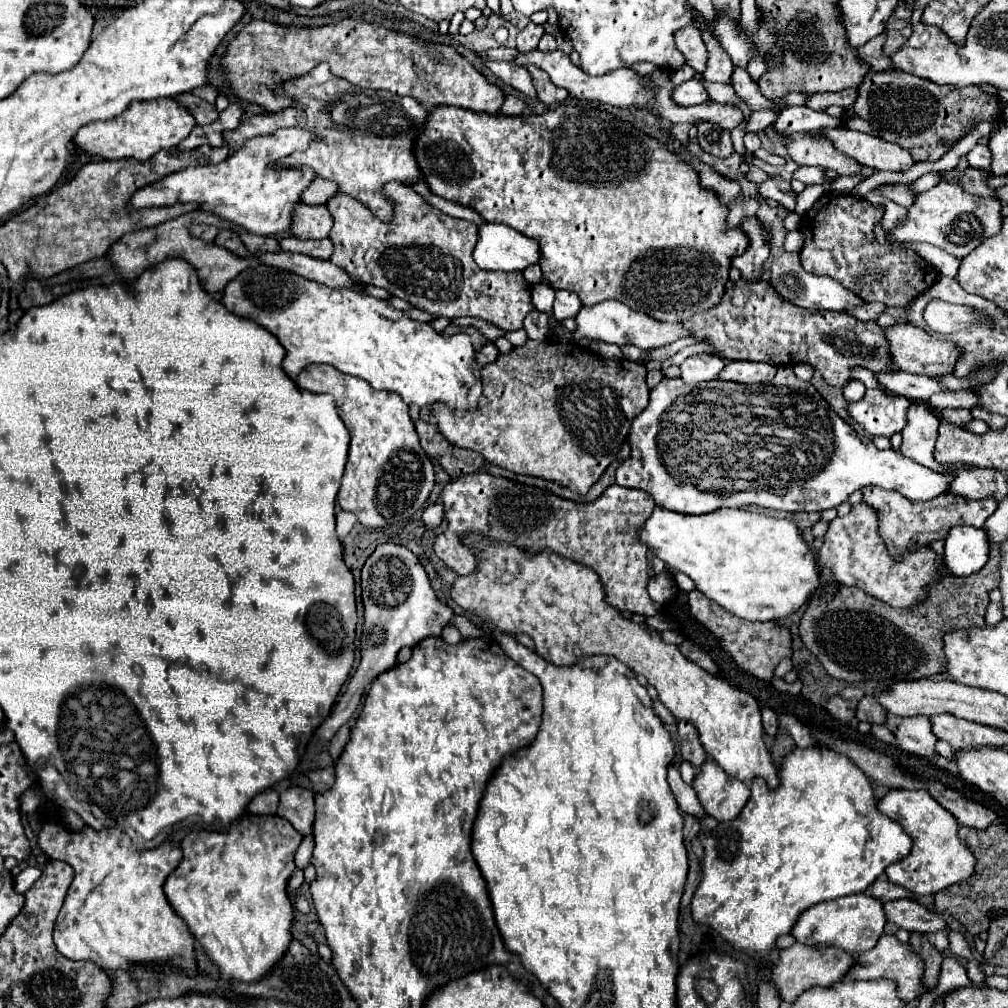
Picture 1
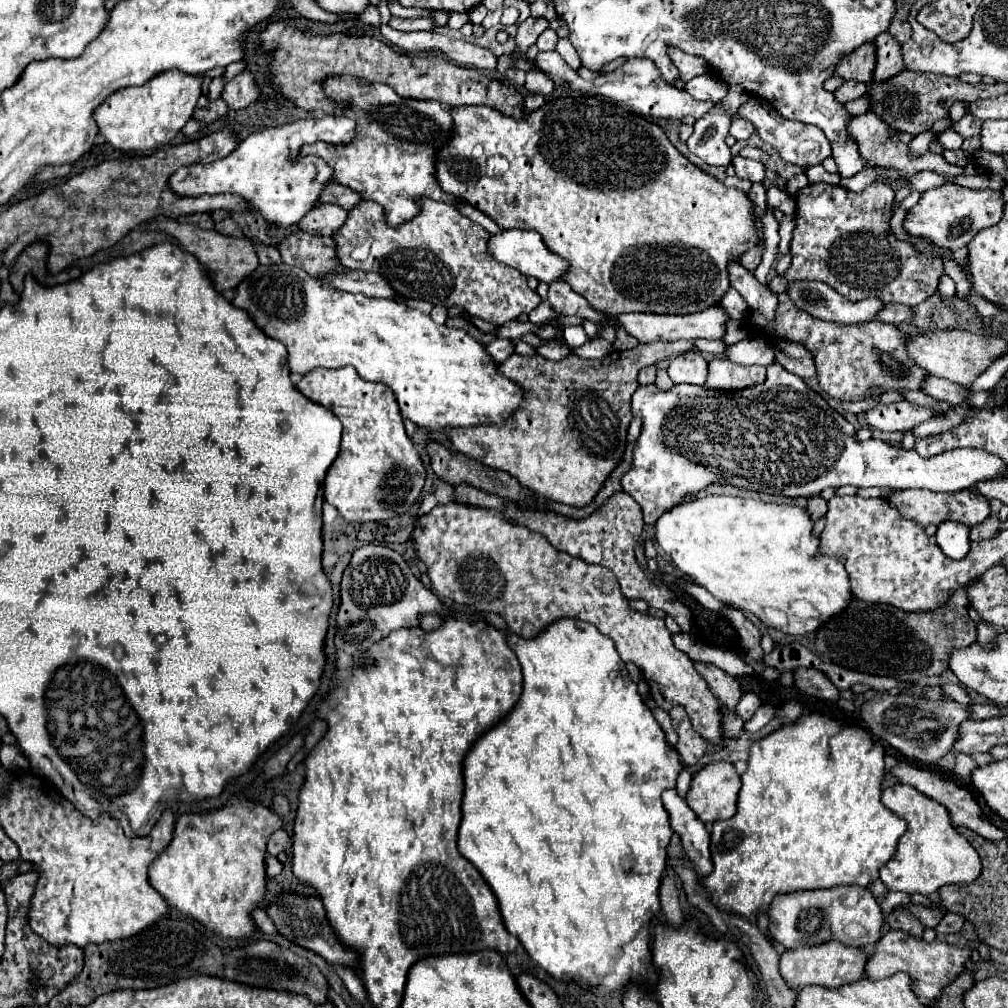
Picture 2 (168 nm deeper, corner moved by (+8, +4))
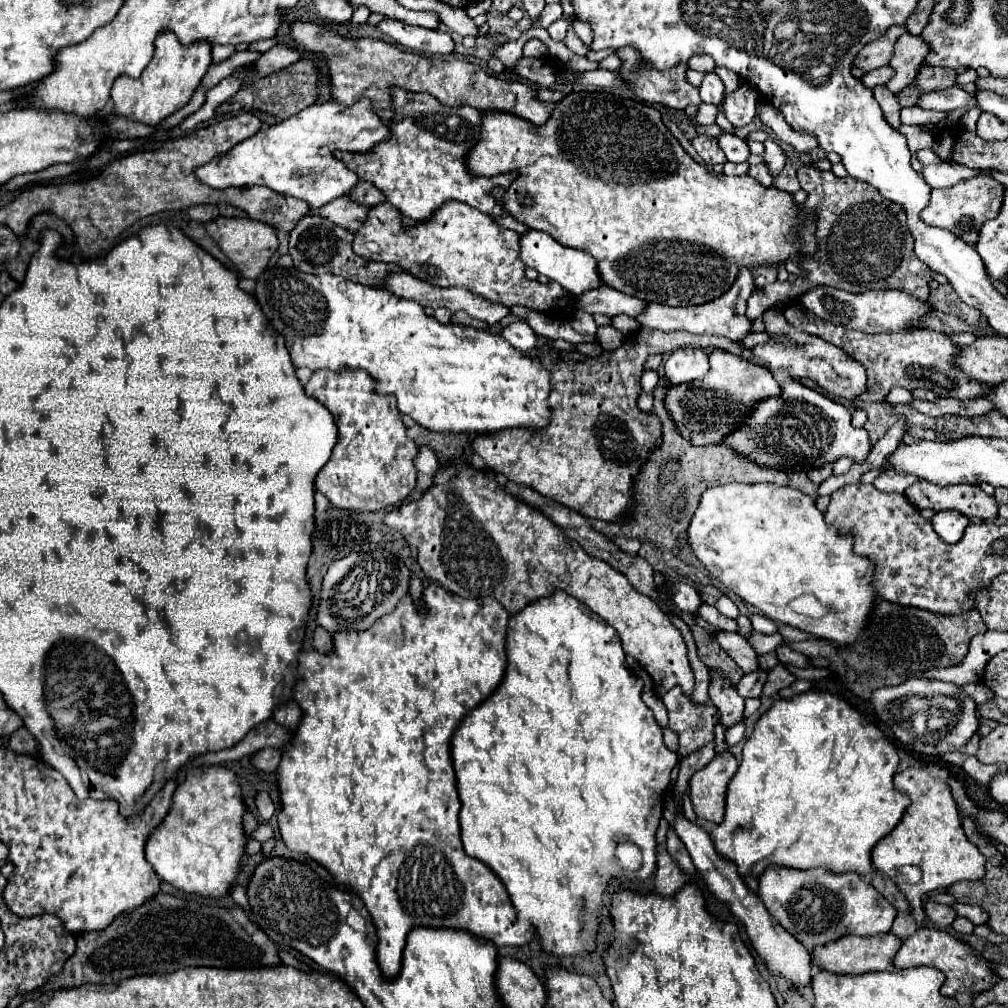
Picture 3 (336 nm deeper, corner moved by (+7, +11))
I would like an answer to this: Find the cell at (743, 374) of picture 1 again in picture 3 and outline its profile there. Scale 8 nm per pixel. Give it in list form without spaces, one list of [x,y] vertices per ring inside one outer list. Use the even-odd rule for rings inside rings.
[[[712,350],[708,356],[710,356],[710,372],[702,380],[696,380],[692,384],[678,384],[666,396],[668,410],[672,414],[672,420],[676,422],[676,432],[680,436],[684,436],[686,440],[690,440],[694,446],[718,444],[720,438],[726,432],[732,432],[734,424],[738,424],[738,420],[742,420],[742,416],[746,416],[746,412],[750,410],[750,404],[754,404],[756,400],[762,400],[766,396],[778,396],[778,392],[780,392],[776,378],[772,376],[772,372],[766,366],[748,362],[740,356],[734,356],[724,350]],[[694,388],[702,394],[710,392],[712,398],[722,398],[726,402],[704,402],[704,400],[688,402],[688,396],[692,394]]]

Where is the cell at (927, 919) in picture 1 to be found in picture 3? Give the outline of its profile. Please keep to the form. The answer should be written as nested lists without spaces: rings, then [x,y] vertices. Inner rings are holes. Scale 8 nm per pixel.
[[[924,902],[924,914],[929,918],[935,926],[946,930],[952,924],[952,920],[956,918],[956,912],[949,905],[938,904],[935,902]],[[936,906],[936,908],[934,908]]]

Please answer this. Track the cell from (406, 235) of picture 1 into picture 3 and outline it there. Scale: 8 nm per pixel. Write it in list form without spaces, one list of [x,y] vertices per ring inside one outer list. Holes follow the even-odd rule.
[[[446,200],[430,220],[418,222],[414,226],[404,226],[400,212],[388,202],[370,208],[360,230],[354,232],[352,250],[366,258],[378,262],[398,264],[410,276],[430,282],[434,286],[450,288],[462,286],[472,294],[482,296],[490,302],[510,306],[526,306],[538,312],[558,312],[562,298],[562,312],[574,310],[572,296],[558,284],[530,282],[524,276],[524,264],[518,260],[518,234],[498,226],[490,216],[462,204],[458,200]]]

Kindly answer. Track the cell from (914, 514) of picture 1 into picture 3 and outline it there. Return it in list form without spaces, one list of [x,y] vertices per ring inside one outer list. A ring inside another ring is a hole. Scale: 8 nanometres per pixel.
[[[918,480],[910,488],[906,488],[904,496],[918,510],[926,510],[926,508],[934,512],[956,510],[968,518],[978,518],[978,520],[996,518],[998,512],[996,500],[984,494],[980,486],[972,486],[972,484],[938,488],[934,484],[926,484],[924,480]]]

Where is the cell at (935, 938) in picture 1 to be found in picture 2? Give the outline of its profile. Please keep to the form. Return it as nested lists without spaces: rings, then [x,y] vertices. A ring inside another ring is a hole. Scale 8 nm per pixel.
[[[945,913],[945,917],[941,919],[941,923],[935,927],[935,931],[937,931],[939,935],[959,933],[959,931],[963,929],[963,925],[965,925],[965,921],[963,921],[961,915],[957,915],[957,913]]]

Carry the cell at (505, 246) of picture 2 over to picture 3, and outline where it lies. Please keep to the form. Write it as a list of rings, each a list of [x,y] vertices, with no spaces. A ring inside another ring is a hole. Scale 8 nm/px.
[[[528,230],[526,234],[520,234],[520,260],[528,266],[534,268],[536,272],[548,276],[550,280],[558,282],[564,290],[572,292],[574,296],[580,296],[582,292],[590,290],[590,288],[598,288],[602,282],[598,278],[598,270],[596,270],[596,260],[584,252],[584,250],[570,250],[568,246],[562,246],[560,242],[556,242],[550,234],[540,232],[540,230]]]

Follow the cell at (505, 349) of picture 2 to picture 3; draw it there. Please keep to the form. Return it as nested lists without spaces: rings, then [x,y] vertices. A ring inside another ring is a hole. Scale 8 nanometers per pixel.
[[[514,322],[502,330],[502,336],[510,342],[512,348],[520,352],[528,352],[536,346],[536,334],[526,322]]]

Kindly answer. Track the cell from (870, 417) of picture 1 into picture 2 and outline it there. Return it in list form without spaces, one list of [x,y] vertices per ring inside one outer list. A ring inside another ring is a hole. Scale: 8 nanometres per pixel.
[[[899,401],[891,405],[877,405],[867,411],[867,425],[879,431],[911,431],[915,425],[931,417],[937,417],[937,413],[909,401]]]

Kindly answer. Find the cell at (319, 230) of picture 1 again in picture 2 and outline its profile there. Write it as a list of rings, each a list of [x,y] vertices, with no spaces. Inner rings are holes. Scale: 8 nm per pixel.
[[[321,203],[319,207],[311,209],[299,223],[301,231],[309,231],[311,235],[333,235],[347,219],[347,211],[339,205]]]

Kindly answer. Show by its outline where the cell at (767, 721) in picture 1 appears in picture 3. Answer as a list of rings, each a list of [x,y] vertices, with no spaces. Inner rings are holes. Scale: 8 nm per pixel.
[[[758,670],[752,674],[744,674],[742,680],[736,684],[736,688],[742,698],[758,698],[762,694],[764,682],[766,682],[766,672]]]

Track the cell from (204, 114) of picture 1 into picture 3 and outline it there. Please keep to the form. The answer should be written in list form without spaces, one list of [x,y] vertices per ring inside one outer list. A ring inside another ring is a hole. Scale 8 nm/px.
[[[300,60],[300,62],[294,62],[282,68],[280,72],[272,76],[266,76],[262,80],[256,80],[250,86],[240,88],[232,98],[228,98],[228,102],[224,102],[216,110],[216,114],[224,114],[230,110],[262,110],[262,112],[268,112],[280,118],[288,118],[316,102],[316,94],[318,94],[316,82],[318,82],[318,74],[316,74],[314,64],[310,60]]]

